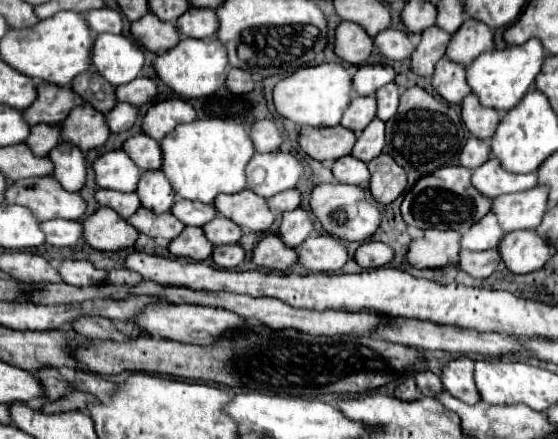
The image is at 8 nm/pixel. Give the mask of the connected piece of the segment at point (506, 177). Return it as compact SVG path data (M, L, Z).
M489 158L483 166L479 166L473 172L473 186L491 198L503 196L503 194L515 194L515 192L523 192L529 190L533 186L537 186L537 174L513 174L507 172L497 158Z

